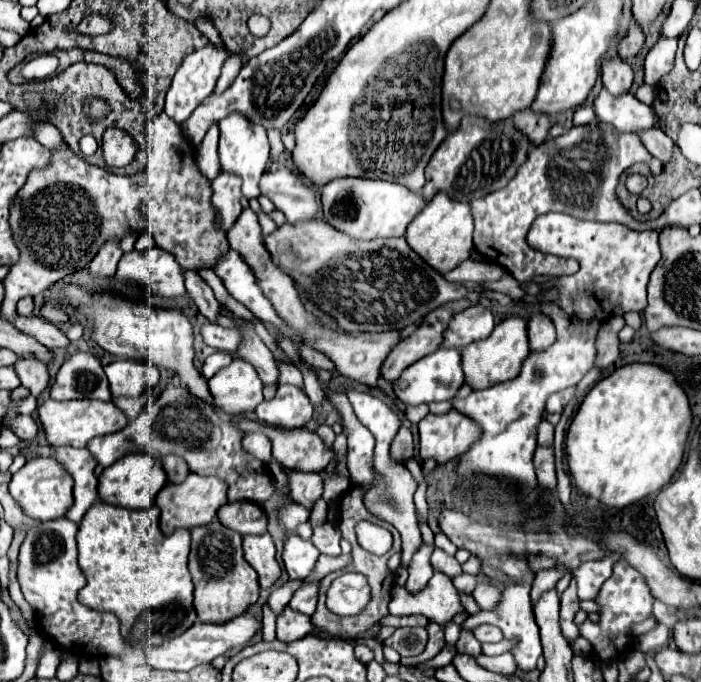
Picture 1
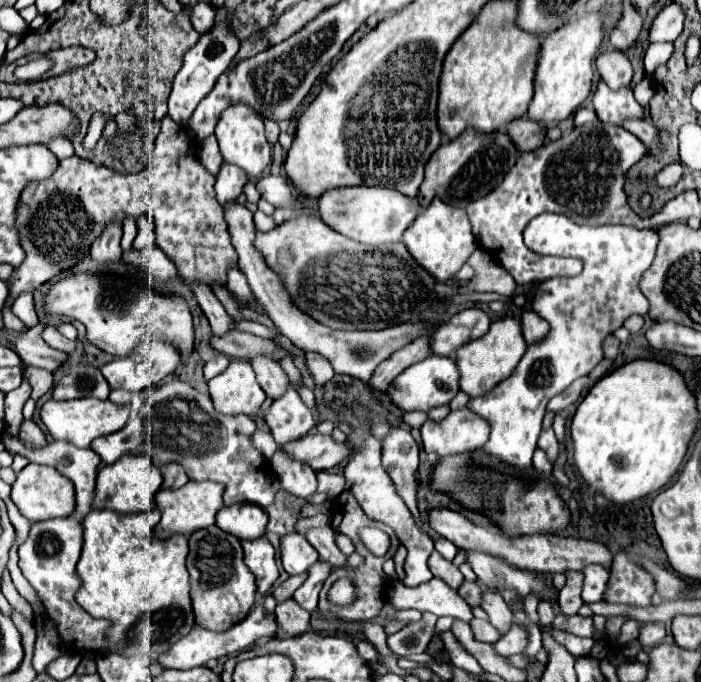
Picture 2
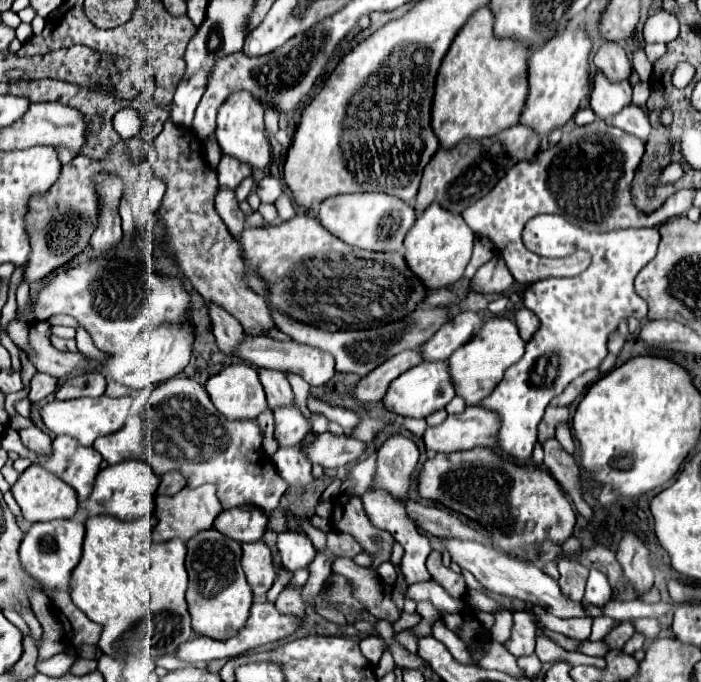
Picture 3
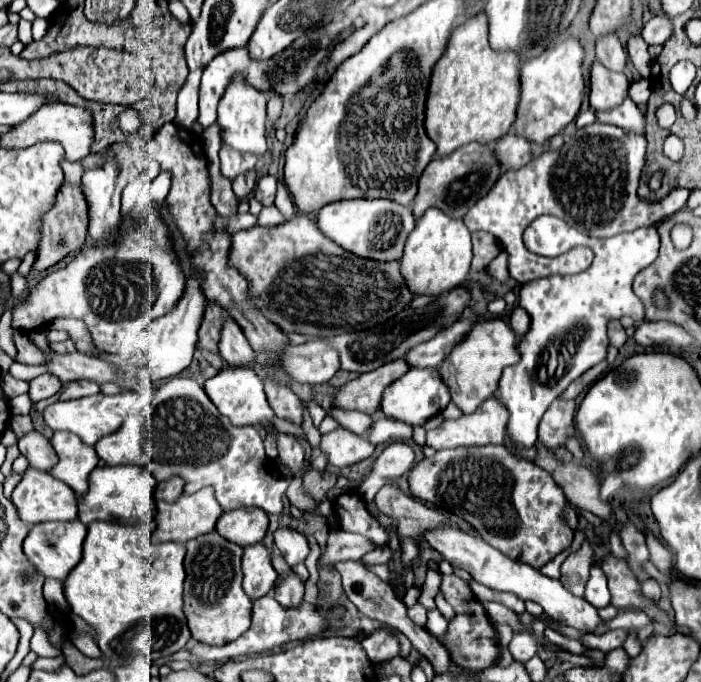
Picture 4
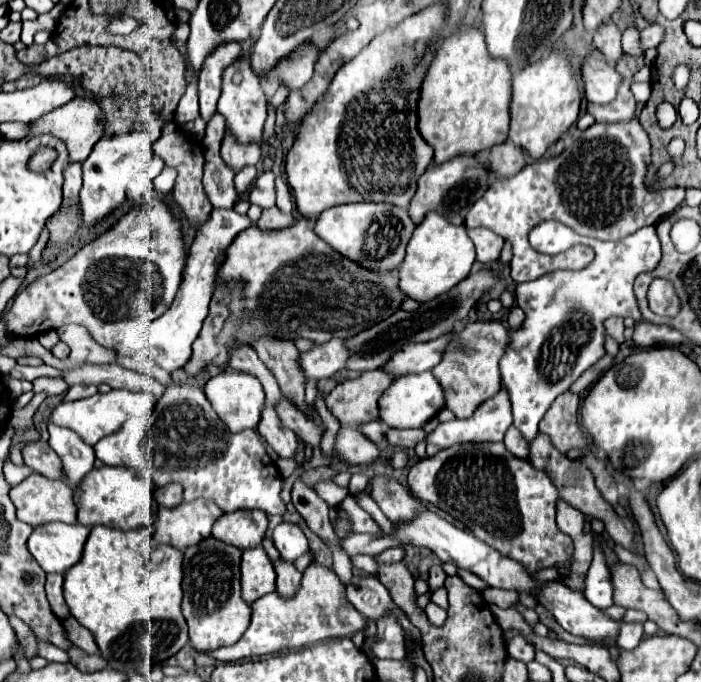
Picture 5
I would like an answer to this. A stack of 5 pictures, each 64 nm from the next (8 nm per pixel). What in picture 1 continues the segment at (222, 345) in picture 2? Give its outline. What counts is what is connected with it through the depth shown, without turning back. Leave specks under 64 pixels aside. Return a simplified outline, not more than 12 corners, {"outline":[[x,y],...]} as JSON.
{"outline":[[202,324],[204,344],[236,352],[240,334],[234,328]]}

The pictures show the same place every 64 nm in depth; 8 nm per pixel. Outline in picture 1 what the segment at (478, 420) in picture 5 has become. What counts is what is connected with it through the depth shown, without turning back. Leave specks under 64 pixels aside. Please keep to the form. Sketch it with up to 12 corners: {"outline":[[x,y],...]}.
{"outline":[[458,412],[418,422],[420,460],[446,464],[476,440]]}

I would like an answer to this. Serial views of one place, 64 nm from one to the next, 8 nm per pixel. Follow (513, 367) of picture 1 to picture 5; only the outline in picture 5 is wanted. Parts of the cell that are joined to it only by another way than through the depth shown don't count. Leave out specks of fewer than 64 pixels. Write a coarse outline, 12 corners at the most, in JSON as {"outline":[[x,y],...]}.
{"outline":[[498,320],[454,334],[432,370],[456,418],[502,388],[510,332]]}

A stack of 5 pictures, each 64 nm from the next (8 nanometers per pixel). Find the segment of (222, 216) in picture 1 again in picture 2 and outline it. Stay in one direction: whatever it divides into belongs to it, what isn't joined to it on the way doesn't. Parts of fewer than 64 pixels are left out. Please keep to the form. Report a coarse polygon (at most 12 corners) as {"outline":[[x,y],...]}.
{"outline":[[222,164],[216,176],[220,206],[236,204],[244,172]]}

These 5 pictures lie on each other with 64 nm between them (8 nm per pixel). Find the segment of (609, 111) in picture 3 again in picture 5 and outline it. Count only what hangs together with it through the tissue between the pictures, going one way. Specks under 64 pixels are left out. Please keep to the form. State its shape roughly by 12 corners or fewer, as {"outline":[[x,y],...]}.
{"outline":[[586,58],[586,98],[612,102],[624,80],[602,58]]}

